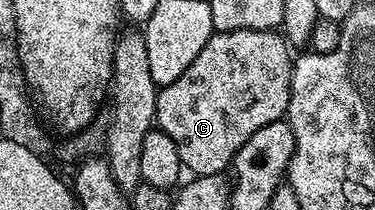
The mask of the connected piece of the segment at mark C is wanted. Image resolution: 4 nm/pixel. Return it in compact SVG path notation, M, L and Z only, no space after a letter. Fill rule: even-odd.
M218 31L187 65L179 81L158 90L156 126L175 141L186 172L222 174L235 153L247 145L251 133L286 118L294 61L289 50L284 34L277 31Z

